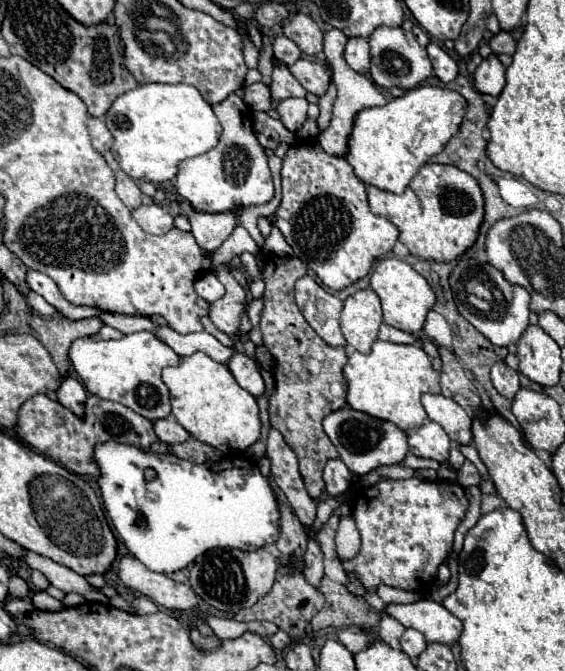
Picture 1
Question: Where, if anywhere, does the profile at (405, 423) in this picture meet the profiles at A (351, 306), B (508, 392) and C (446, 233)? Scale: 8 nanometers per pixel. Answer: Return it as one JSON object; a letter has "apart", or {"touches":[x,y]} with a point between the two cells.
{"A":{"touches":[364,353]},"B":"apart","C":"apart"}

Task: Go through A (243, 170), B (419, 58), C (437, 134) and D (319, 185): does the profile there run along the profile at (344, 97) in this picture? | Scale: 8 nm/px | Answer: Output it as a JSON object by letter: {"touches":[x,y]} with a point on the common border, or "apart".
{"A":"apart","B":{"touches":[373,81]},"C":{"touches":[353,122]},"D":{"touches":[325,151]}}

